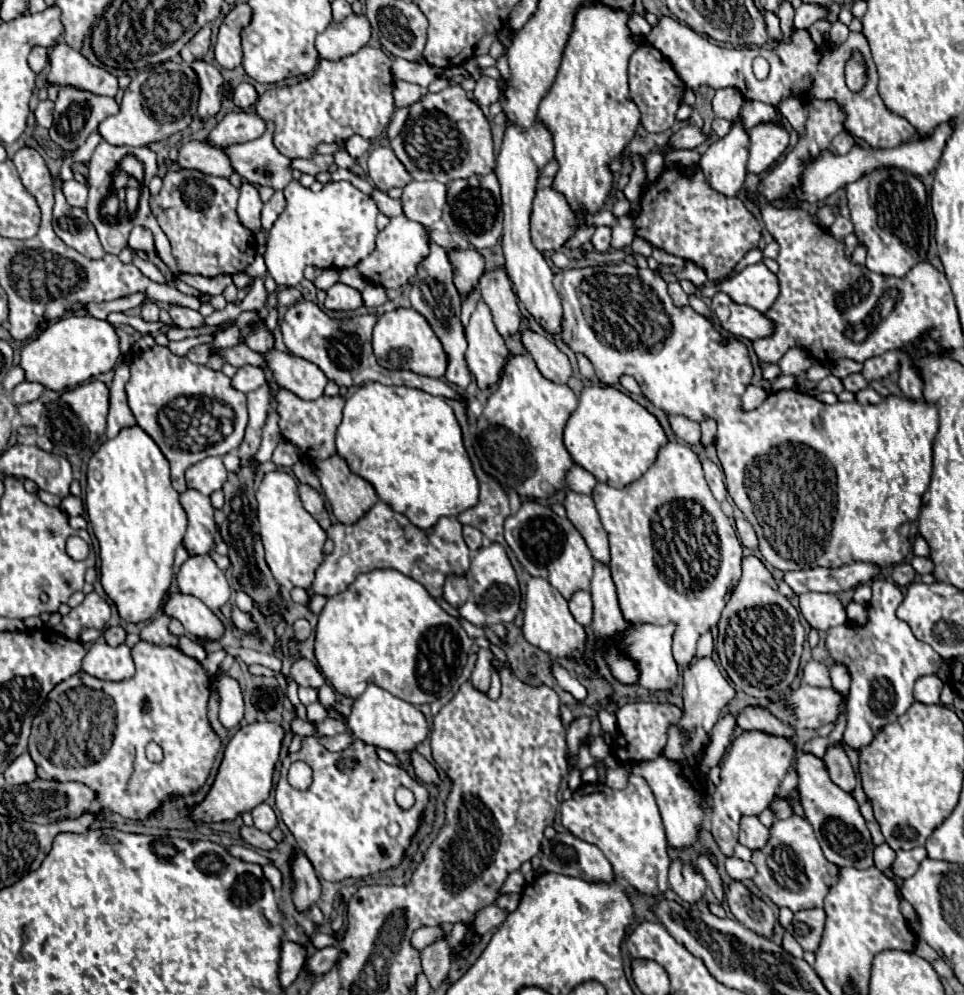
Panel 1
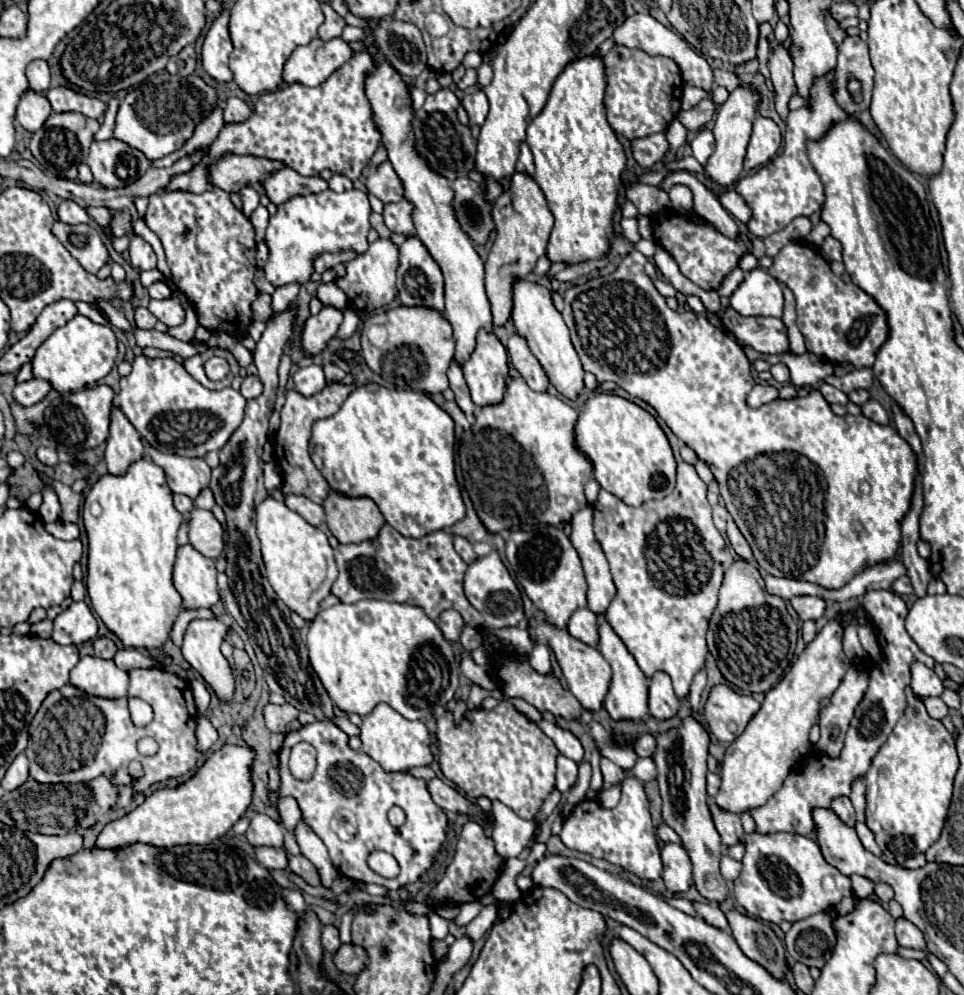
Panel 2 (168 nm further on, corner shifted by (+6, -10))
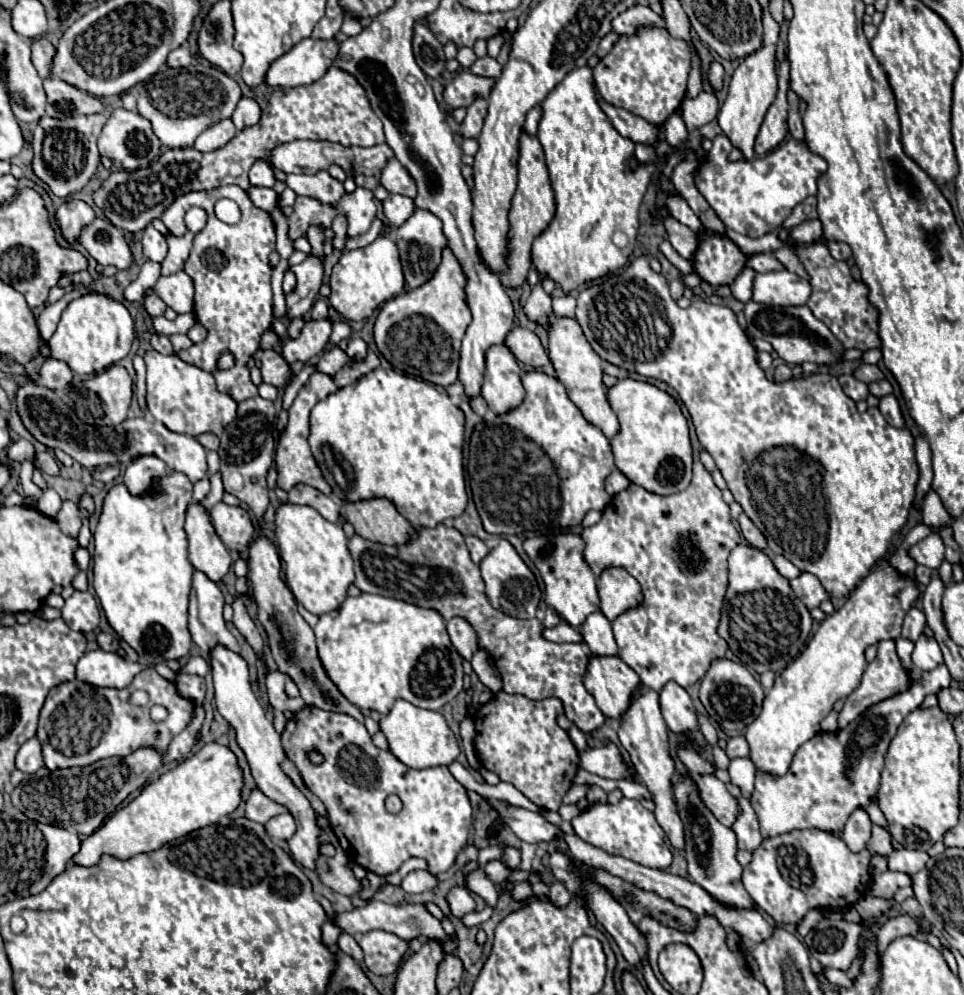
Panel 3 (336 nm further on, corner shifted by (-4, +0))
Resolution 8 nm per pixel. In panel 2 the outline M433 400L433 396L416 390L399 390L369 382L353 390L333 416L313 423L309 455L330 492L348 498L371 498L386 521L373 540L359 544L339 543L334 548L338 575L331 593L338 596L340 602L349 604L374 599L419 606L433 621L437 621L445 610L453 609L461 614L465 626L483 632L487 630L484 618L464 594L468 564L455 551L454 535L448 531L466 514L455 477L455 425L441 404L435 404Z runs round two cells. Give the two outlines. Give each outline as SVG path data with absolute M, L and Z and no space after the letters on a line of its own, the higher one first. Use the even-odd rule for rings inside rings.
M369 382L369 384L359 386L356 390L353 390L353 393L347 396L339 411L333 414L333 416L316 420L310 431L309 455L313 461L313 465L321 473L321 477L326 480L326 485L329 486L330 492L341 494L341 496L348 498L371 498L377 504L383 517L385 517L386 523L392 528L395 528L397 532L400 532L402 536L409 538L419 539L431 532L448 530L453 524L457 524L462 518L465 518L466 514L466 507L461 498L461 490L455 477L456 463L454 453L455 449L457 449L454 432L455 425L451 416L445 410L442 410L441 404L439 402L435 404L433 400L435 400L433 396L416 390L399 390L387 385L379 386L375 382Z
M385 523L373 540L366 540L359 544L341 544L334 548L334 558L337 563L338 575L333 583L331 593L340 598L340 602L358 602L363 599L397 602L402 605L419 606L427 617L433 621L445 610L453 609L461 614L465 626L470 626L483 632L487 630L484 618L474 606L469 603L464 594L464 576L468 564L455 551L454 535L448 530L438 530L423 536L423 538L409 538L402 536L395 528Z

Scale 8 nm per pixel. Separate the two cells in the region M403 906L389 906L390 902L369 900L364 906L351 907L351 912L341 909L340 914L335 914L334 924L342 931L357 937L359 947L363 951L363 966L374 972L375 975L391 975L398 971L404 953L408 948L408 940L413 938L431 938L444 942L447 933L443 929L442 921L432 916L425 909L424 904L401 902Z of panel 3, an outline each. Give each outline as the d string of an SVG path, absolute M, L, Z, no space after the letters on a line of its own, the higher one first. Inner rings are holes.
M369 900L364 906L351 907L351 912L345 912L345 909L341 909L340 914L335 914L334 924L339 926L342 931L357 937L363 935L365 932L379 929L390 934L399 936L402 940L408 941L413 938L424 939L431 938L438 942L444 942L447 937L447 933L443 929L442 921L432 916L430 912L425 909L424 904L412 904L401 902L403 906L389 906L390 902L380 902L379 900Z
M379 929L357 936L357 941L363 951L363 966L375 975L396 973L408 948L407 941Z

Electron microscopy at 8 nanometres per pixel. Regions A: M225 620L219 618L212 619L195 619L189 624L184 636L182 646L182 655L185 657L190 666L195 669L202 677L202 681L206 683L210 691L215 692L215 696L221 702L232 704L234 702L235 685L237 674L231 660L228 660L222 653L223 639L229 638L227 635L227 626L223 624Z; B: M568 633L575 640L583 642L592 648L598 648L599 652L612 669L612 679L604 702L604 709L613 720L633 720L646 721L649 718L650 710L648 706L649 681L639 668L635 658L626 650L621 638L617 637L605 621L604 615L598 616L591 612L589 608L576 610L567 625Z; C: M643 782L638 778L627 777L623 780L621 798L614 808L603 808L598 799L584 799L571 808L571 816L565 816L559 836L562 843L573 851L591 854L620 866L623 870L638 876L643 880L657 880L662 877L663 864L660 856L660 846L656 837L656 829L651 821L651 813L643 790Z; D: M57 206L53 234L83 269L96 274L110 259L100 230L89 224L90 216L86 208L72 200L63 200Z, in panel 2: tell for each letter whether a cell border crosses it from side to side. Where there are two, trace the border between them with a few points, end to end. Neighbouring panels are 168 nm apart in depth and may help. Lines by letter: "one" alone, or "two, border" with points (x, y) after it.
A: one
B: two, border (598, 616), (598, 632), (598, 647)
C: one
D: two, border (56, 219), (71, 224), (88, 223)

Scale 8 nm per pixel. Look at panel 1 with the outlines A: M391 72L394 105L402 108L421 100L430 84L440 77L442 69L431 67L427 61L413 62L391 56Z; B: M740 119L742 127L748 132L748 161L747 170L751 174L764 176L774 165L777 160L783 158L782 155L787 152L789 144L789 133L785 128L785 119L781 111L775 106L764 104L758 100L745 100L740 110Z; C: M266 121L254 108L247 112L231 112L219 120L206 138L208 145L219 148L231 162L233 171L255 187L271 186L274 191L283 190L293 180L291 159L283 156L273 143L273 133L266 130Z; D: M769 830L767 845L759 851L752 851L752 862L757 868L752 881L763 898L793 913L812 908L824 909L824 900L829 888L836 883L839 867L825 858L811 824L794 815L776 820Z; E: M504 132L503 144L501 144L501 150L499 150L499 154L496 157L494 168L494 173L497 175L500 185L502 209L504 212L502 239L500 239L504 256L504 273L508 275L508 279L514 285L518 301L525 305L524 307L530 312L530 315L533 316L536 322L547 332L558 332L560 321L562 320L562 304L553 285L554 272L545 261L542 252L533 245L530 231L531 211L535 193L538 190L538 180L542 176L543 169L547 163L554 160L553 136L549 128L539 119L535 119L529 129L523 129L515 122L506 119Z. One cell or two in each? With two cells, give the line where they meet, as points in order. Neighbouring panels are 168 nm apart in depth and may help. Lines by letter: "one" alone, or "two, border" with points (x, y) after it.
A: two, border (394, 81), (400, 79), (410, 83), (417, 83), (426, 89)
B: two, border (784, 127), (776, 123), (758, 123), (748, 132)
C: two, border (266, 131), (255, 139), (225, 144), (219, 148)
D: one
E: one

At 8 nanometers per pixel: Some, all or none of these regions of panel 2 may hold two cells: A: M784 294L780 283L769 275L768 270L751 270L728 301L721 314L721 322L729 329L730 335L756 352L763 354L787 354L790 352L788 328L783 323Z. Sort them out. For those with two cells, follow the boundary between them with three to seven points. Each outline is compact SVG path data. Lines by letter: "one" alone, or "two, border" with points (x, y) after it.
A: two, border (728, 306), (744, 315), (781, 317)

